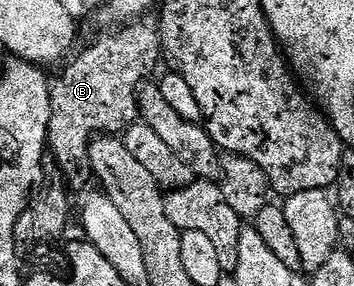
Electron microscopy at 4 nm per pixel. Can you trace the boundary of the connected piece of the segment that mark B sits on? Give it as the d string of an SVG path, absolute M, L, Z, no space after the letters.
M141 17L127 25L117 26L109 35L94 40L80 56L78 55L63 68L65 71L54 79L48 97L50 125L46 147L64 175L69 192L72 193L82 190L88 182L93 182L94 176L90 165L92 140L102 135L119 136L140 119L140 89L153 78L152 70L162 63L160 24L155 18Z

